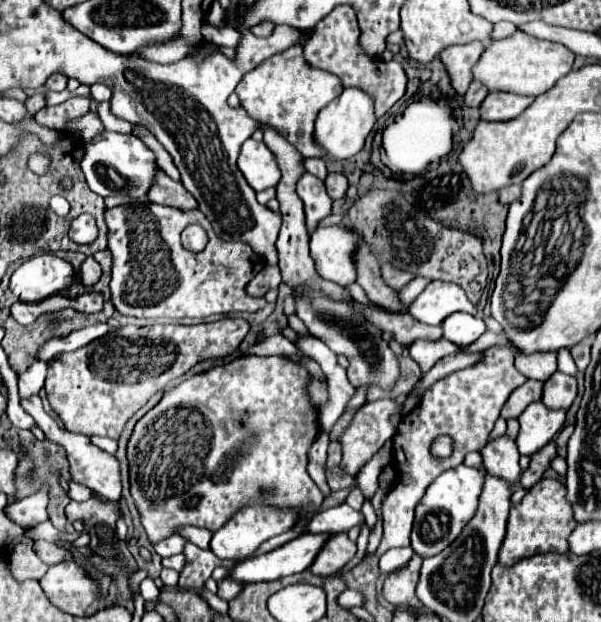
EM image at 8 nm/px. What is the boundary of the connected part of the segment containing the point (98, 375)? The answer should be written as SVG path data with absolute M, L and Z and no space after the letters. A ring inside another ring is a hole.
M236 317L236 319L220 319L214 323L202 323L202 325L152 325L152 327L118 327L110 333L106 333L100 339L94 339L86 347L80 347L72 353L60 353L48 363L48 375L46 375L46 395L50 399L52 409L60 415L64 421L64 427L74 433L82 435L106 435L112 439L118 439L122 433L122 427L126 421L160 389L164 389L172 379L182 377L186 371L190 371L196 363L206 359L224 359L232 355L246 333L250 331L250 325Z

